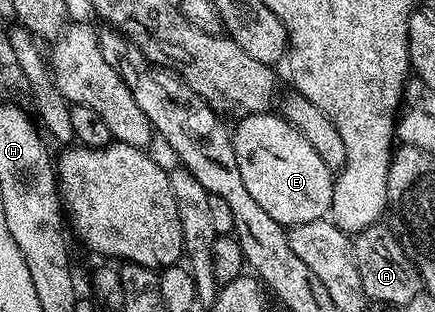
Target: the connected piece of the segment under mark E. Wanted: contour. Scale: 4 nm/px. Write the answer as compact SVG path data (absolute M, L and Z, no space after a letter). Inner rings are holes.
M266 112L252 114L240 119L232 127L233 147L235 148L235 161L239 163L239 172L243 176L243 184L247 192L263 207L263 212L271 216L271 220L278 222L286 228L299 224L311 224L311 220L325 218L333 208L334 171L323 164L319 152L303 140L303 136L280 113Z

